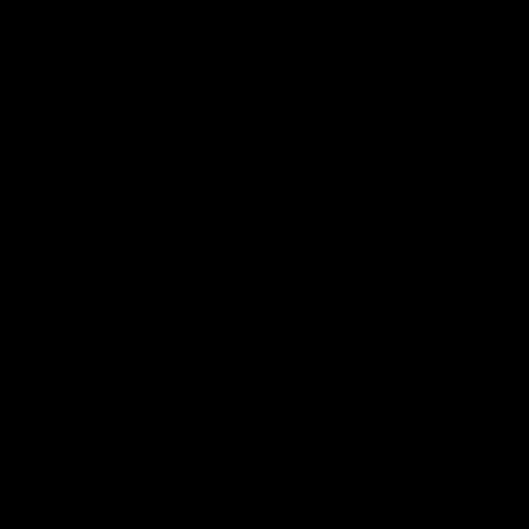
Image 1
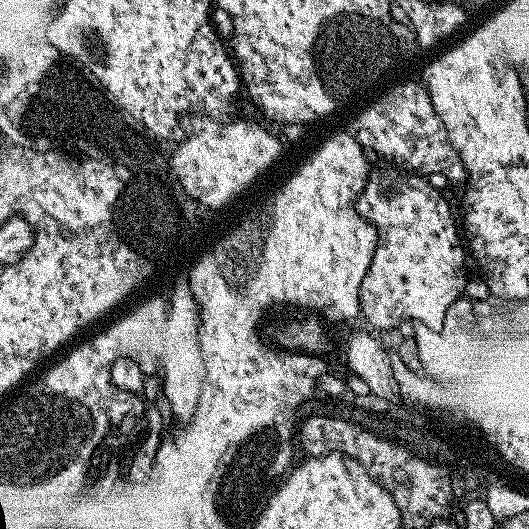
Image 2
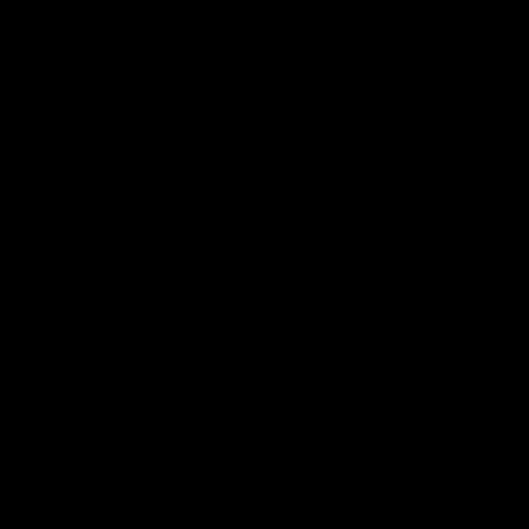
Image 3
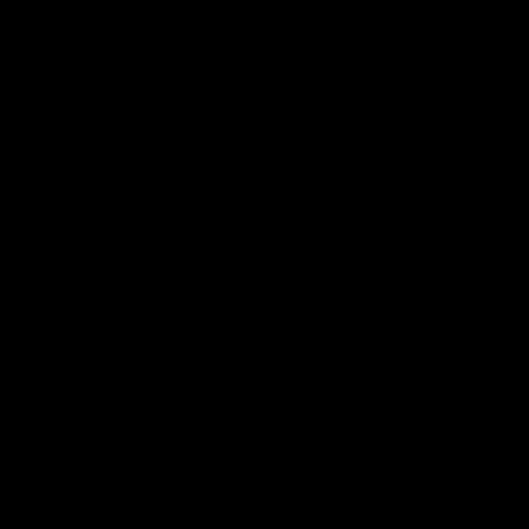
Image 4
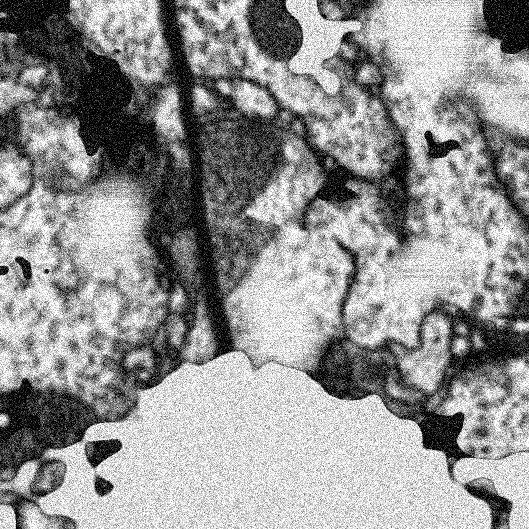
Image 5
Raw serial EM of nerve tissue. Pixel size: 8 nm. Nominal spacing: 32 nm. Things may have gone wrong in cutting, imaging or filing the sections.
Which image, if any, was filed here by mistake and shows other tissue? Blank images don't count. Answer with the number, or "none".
none

